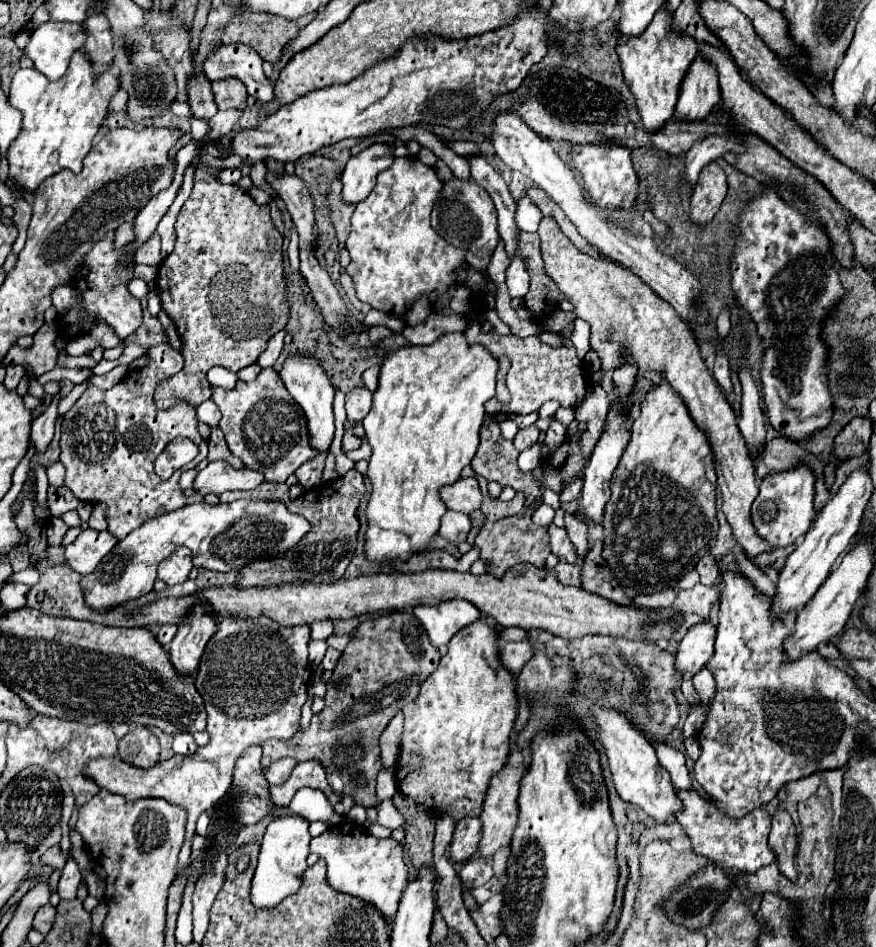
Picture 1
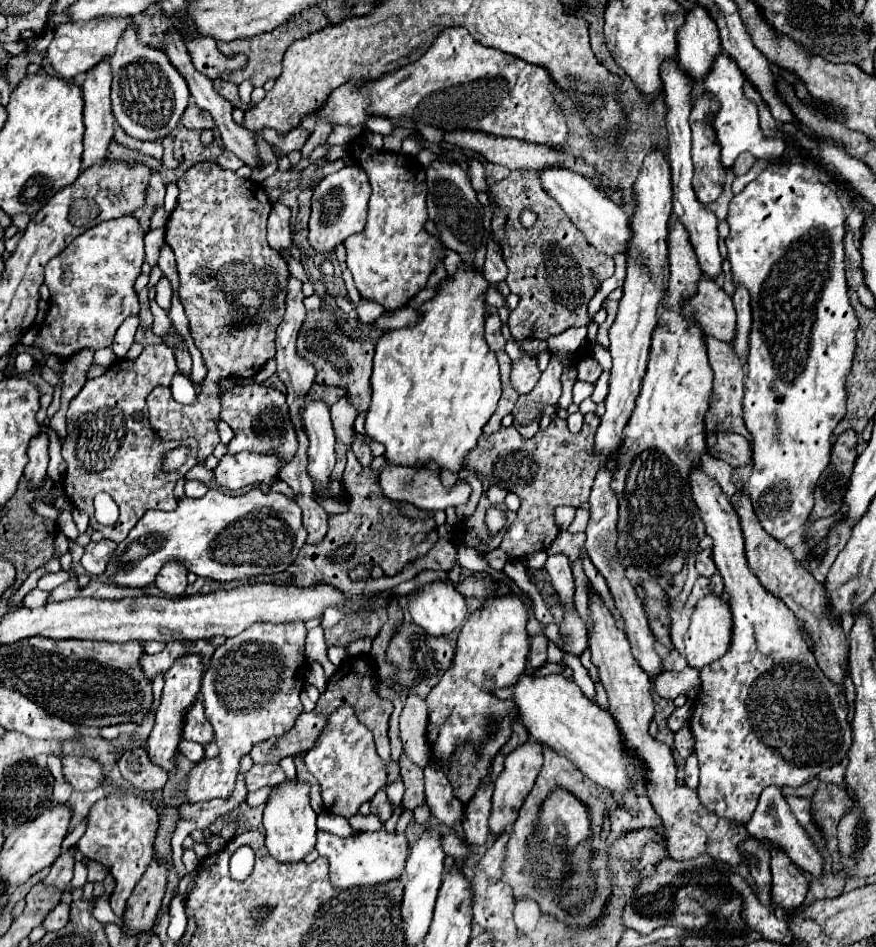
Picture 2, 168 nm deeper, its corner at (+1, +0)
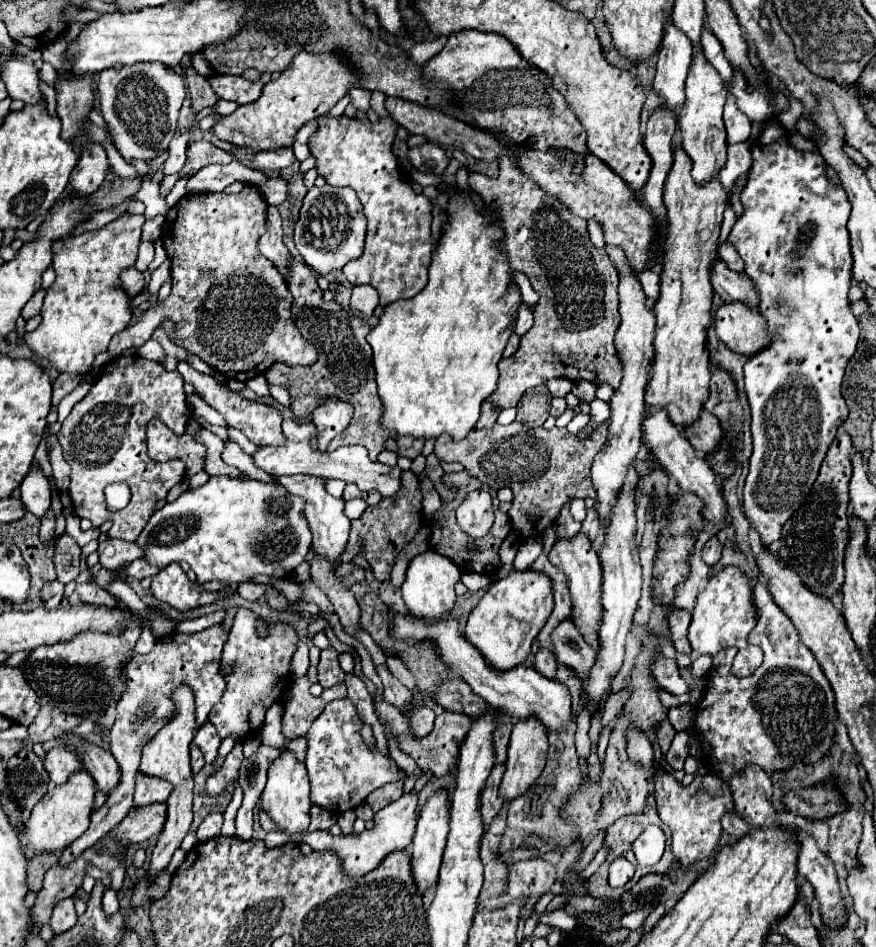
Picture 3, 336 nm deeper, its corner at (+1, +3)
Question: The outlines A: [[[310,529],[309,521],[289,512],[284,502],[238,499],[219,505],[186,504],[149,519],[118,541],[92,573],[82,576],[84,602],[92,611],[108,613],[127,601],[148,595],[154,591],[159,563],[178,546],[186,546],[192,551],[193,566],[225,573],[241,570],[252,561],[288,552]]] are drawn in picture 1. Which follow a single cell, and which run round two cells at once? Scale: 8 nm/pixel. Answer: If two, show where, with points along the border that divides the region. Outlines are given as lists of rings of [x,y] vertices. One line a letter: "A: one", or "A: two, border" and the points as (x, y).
A: one

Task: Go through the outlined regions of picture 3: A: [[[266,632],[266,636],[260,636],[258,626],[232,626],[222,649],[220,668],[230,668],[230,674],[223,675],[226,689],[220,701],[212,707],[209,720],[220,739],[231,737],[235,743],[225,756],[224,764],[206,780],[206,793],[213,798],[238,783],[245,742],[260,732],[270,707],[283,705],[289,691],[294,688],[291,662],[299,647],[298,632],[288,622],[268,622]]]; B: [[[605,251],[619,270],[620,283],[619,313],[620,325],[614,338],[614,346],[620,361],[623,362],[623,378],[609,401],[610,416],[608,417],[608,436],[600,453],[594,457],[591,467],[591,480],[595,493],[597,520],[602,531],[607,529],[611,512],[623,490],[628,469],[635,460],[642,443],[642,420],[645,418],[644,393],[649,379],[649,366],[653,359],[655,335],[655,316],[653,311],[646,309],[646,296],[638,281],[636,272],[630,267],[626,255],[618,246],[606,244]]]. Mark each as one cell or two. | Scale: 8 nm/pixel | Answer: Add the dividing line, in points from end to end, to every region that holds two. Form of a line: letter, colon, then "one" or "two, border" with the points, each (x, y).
A: one
B: one

